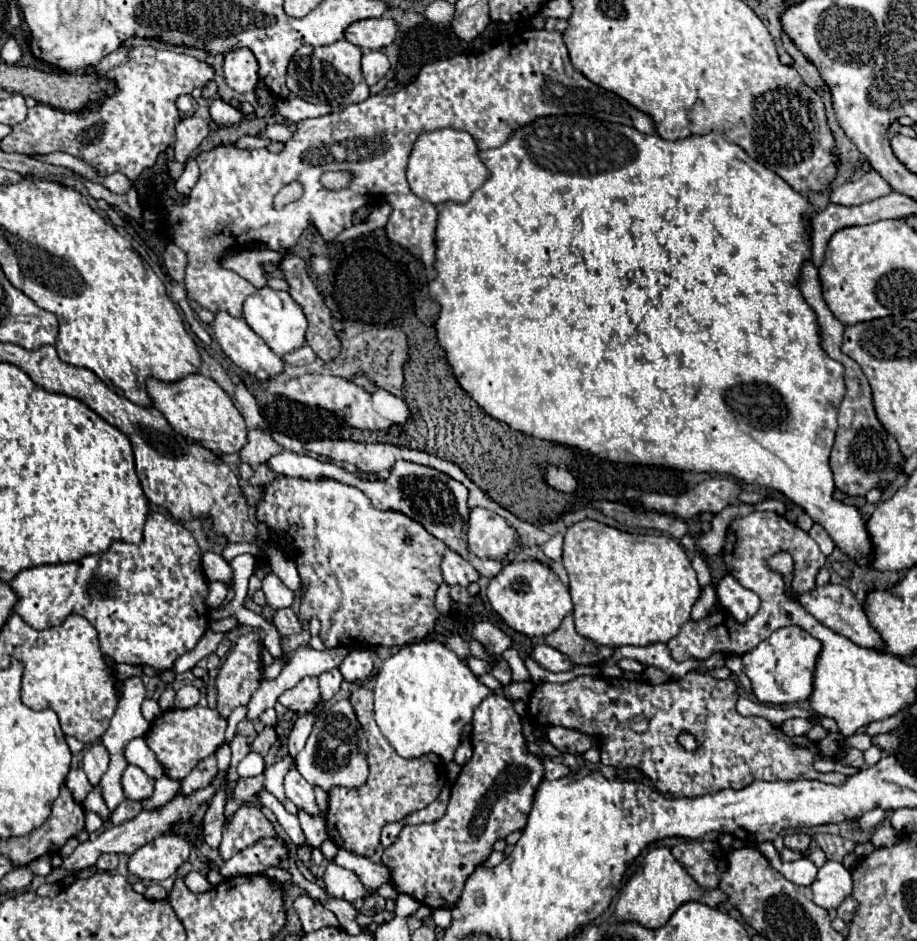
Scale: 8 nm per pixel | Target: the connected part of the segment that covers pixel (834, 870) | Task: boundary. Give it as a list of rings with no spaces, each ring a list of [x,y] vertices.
[[[828,860],[812,882],[812,900],[826,910],[834,910],[850,892],[850,872],[836,860]]]

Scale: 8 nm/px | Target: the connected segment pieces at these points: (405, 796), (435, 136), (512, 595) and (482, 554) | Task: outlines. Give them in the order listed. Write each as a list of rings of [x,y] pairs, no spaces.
[[[358,688],[352,692],[350,702],[356,710],[358,722],[362,724],[368,741],[367,761],[369,765],[368,780],[360,788],[342,788],[334,786],[328,790],[328,814],[326,826],[330,840],[344,850],[350,850],[360,856],[374,856],[376,848],[380,846],[380,832],[384,824],[402,820],[406,814],[426,808],[434,802],[446,782],[446,768],[442,758],[436,754],[424,754],[420,758],[402,758],[392,750],[390,742],[384,738],[380,728],[372,718],[374,698],[372,690]]]
[[[442,128],[434,132],[422,132],[408,158],[408,184],[410,190],[432,204],[442,204],[446,200],[466,202],[488,178],[488,170],[478,158],[478,146],[468,132],[458,132],[454,128]]]
[[[514,560],[510,562],[498,576],[490,580],[486,592],[492,610],[516,632],[534,638],[534,636],[548,636],[558,630],[562,618],[572,610],[572,600],[568,586],[562,584],[558,574],[542,562],[536,560]]]
[[[472,508],[468,546],[478,558],[506,558],[516,546],[516,530],[502,516],[484,508]]]

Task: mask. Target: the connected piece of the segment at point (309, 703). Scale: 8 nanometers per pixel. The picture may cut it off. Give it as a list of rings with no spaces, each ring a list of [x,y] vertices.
[[[316,676],[304,678],[298,686],[294,686],[292,690],[286,690],[278,698],[278,702],[292,712],[312,712],[316,708],[316,704],[320,702],[318,678]]]

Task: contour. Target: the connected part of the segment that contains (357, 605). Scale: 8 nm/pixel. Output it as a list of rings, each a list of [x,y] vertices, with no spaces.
[[[278,476],[270,484],[266,484],[262,496],[256,500],[256,520],[266,524],[268,530],[274,534],[288,536],[288,542],[298,550],[298,556],[294,560],[300,580],[302,580],[302,604],[300,604],[300,620],[310,622],[312,618],[318,618],[322,622],[320,630],[320,640],[324,642],[326,648],[336,648],[336,646],[346,646],[352,644],[352,640],[370,640],[370,646],[406,646],[412,642],[420,642],[426,634],[432,632],[434,622],[438,618],[436,608],[434,608],[434,596],[438,590],[438,574],[440,574],[440,560],[446,552],[446,544],[428,534],[424,526],[420,526],[416,520],[408,518],[402,512],[396,510],[378,510],[372,506],[370,498],[348,484],[342,484],[332,478],[320,478],[320,480],[304,480],[304,478],[288,478],[288,476]]]

